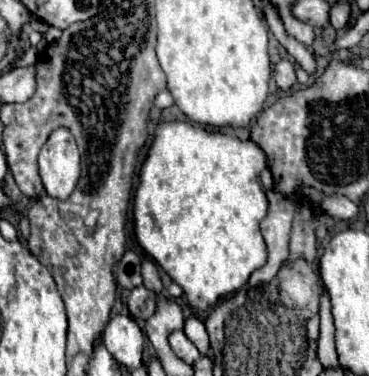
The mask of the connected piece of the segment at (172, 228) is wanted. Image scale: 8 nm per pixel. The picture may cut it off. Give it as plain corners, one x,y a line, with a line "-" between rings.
180,121
162,123
156,129
154,143
140,169
140,185
138,185
136,197
134,197
134,223
136,223
134,231
136,231
136,239
142,245
142,249
170,275
170,279
174,283
178,283
184,289
184,295
186,295
190,307
196,311
206,311
212,305
216,305
218,299
244,289
250,279
250,273
254,273
254,269
260,269
266,263
266,243
260,233
260,221
268,213
268,197
266,197
266,191
262,189
262,185
258,183
258,171
262,171
262,169
266,169
266,155
262,153
262,149
258,145
254,145
254,141
240,141
238,137
224,135
224,133
208,133
202,127
190,125
190,123
180,123

